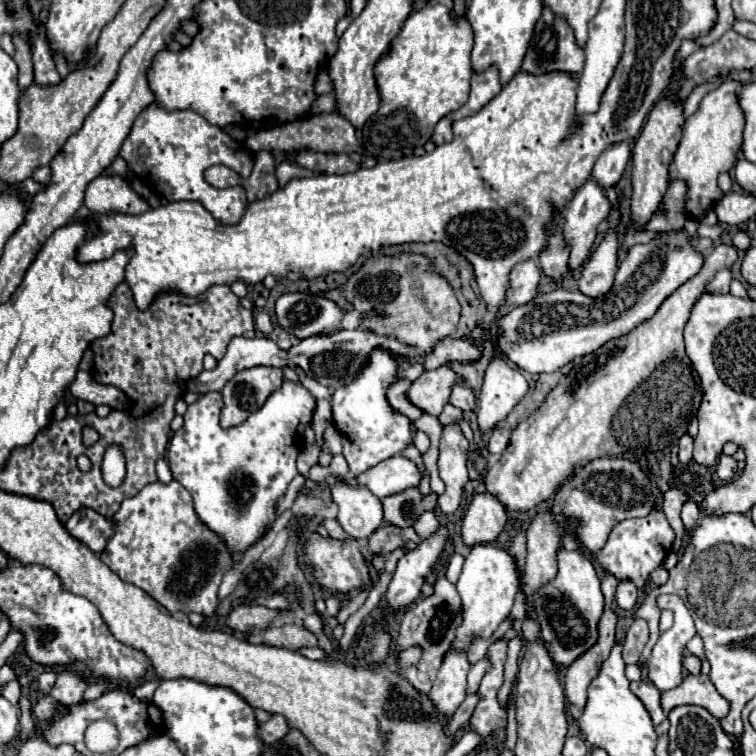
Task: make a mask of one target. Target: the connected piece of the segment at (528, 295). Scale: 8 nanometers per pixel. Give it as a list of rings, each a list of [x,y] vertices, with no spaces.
[[[534,259],[520,261],[510,273],[510,289],[506,297],[506,307],[524,305],[534,299],[540,281],[540,269]]]

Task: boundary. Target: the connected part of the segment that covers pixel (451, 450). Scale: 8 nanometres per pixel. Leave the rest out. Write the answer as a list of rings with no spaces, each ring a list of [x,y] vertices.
[[[446,425],[440,439],[438,469],[440,479],[446,483],[446,493],[438,497],[438,507],[442,513],[450,515],[458,509],[464,485],[468,483],[468,439],[458,425]]]

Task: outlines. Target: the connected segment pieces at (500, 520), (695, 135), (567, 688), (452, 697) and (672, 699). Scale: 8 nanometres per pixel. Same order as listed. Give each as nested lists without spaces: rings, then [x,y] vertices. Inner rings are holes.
[[[488,493],[474,495],[462,523],[462,537],[468,547],[494,543],[506,525],[506,509]]]
[[[724,81],[718,89],[704,95],[698,111],[684,123],[682,139],[670,165],[670,177],[684,179],[688,183],[690,189],[686,199],[686,213],[694,219],[702,219],[704,213],[724,197],[724,193],[716,185],[716,177],[722,171],[730,171],[734,167],[736,155],[742,145],[744,111],[738,103],[738,89],[742,85],[744,81]]]
[[[606,573],[604,581],[602,581],[606,609],[598,623],[598,631],[600,631],[598,643],[590,651],[586,651],[582,657],[578,657],[564,673],[564,693],[568,697],[568,701],[572,705],[576,705],[580,711],[584,709],[584,705],[588,701],[588,685],[592,683],[592,677],[596,677],[596,673],[600,671],[600,665],[608,659],[608,653],[614,645],[616,617],[612,611],[612,599],[616,593],[616,585],[618,585],[618,581],[610,573]]]
[[[452,649],[444,659],[438,677],[430,689],[430,697],[438,709],[438,715],[450,717],[466,697],[466,675],[470,663],[464,651]]]
[[[688,675],[682,685],[662,693],[662,707],[666,713],[680,705],[700,705],[716,719],[724,719],[730,709],[728,699],[720,697],[708,675]]]

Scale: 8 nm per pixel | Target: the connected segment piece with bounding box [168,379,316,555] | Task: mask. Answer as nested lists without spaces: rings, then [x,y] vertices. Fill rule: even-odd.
[[[284,379],[282,387],[276,389],[256,413],[232,429],[222,429],[218,425],[220,407],[222,397],[216,391],[204,393],[198,397],[198,401],[188,405],[184,425],[168,443],[168,465],[172,477],[190,491],[200,523],[212,529],[228,545],[228,551],[236,555],[252,547],[266,533],[266,527],[276,519],[278,499],[286,493],[288,483],[296,477],[296,457],[304,445],[304,429],[310,425],[316,411],[316,399],[304,385]]]

